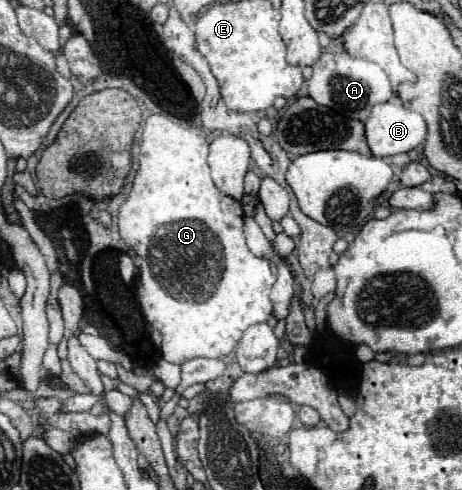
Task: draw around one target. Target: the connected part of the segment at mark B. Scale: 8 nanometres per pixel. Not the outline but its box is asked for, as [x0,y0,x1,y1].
[365,101,427,157]

